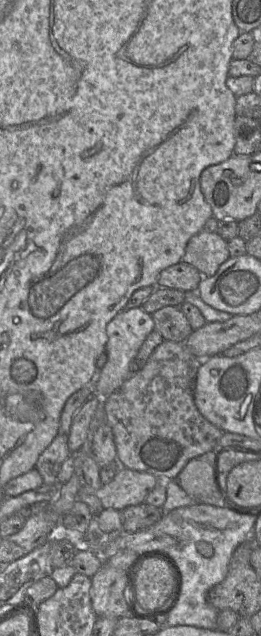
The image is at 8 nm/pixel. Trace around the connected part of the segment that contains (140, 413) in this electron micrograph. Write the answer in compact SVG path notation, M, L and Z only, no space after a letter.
M164 340L140 370L130 375L113 394L102 398L101 405L112 429L117 458L125 468L150 473L160 481L175 480L191 459L223 449L218 450L218 441L225 432L203 417L194 402L194 387L201 362L185 342Z

